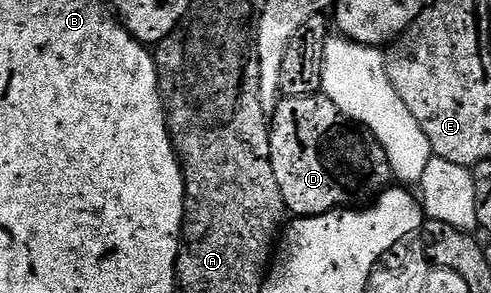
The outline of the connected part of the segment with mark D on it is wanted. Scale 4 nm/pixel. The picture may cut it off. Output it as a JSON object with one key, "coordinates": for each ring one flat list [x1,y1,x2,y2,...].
{"coordinates":[[323,92,281,97,275,110,271,111,268,135,274,180,278,180,278,188,282,188,284,209,289,215,309,218,315,214,348,208,375,199,384,193,391,183,388,181,393,181,392,165,386,156,386,148,378,144,369,130,358,129,356,123,347,118]]}

